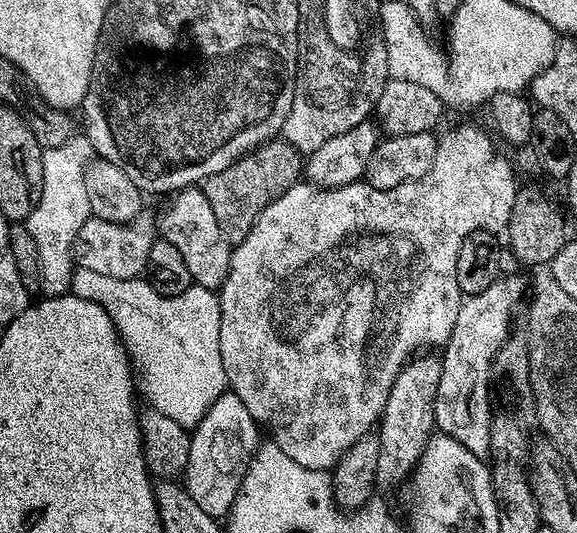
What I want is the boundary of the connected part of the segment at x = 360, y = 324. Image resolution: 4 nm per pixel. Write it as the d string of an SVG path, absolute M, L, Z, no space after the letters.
M455 127L444 135L440 134L437 157L433 157L429 173L388 191L373 189L373 185L365 181L344 187L316 187L306 181L295 183L288 191L281 193L277 201L270 203L255 219L247 236L234 244L229 271L217 292L221 309L221 361L227 374L227 386L237 397L241 397L241 405L249 409L260 428L271 434L268 436L279 446L281 453L293 457L297 465L330 472L339 458L378 424L383 416L385 401L389 401L389 389L393 389L393 381L408 359L424 349L446 348L465 298L457 285L457 253L461 253L461 241L465 241L465 237L474 231L506 232L509 213L513 213L517 190L515 171L499 155L491 144L492 136L488 135L479 127Z

